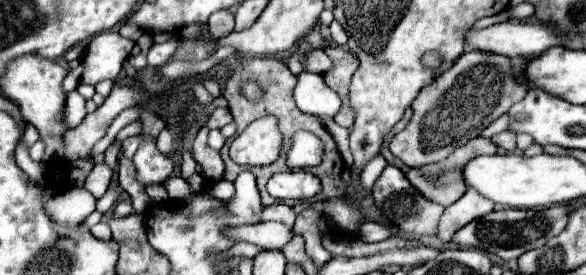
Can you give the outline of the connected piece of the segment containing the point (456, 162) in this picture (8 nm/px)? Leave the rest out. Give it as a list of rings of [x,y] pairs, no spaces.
[[[408,108],[404,113],[404,116],[398,122],[391,132],[385,137],[384,145],[382,145],[382,156],[386,158],[386,162],[388,164],[392,164],[392,166],[396,166],[396,168],[400,168],[402,172],[404,172],[404,176],[428,198],[428,200],[432,200],[432,202],[438,202],[438,204],[442,204],[442,206],[450,206],[450,204],[454,204],[464,192],[466,192],[466,184],[464,184],[464,180],[462,180],[462,166],[468,162],[468,160],[472,160],[474,156],[478,156],[478,154],[496,154],[496,144],[494,142],[490,142],[488,138],[482,138],[482,136],[478,136],[478,138],[474,138],[474,140],[470,140],[468,144],[464,144],[462,148],[456,148],[446,160],[442,160],[442,162],[436,162],[436,164],[432,164],[432,166],[422,166],[422,168],[408,168],[406,164],[402,164],[402,160],[398,160],[390,150],[388,150],[388,143],[390,143],[391,139],[399,132],[402,131],[410,121],[412,117],[412,109]]]

